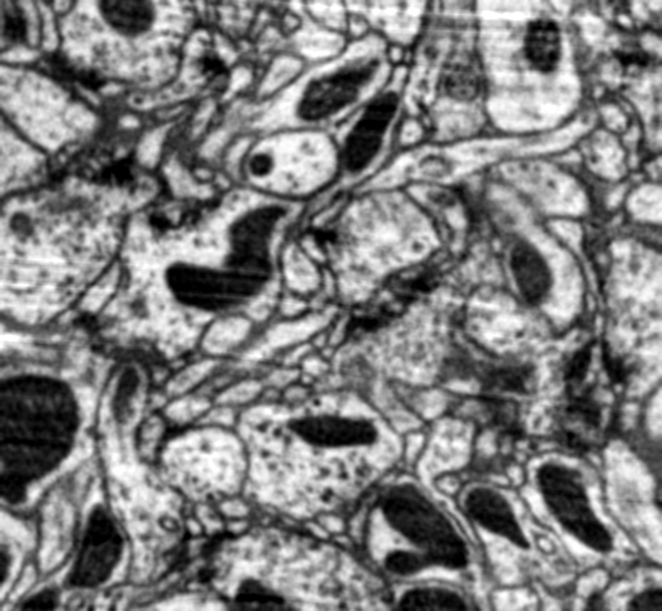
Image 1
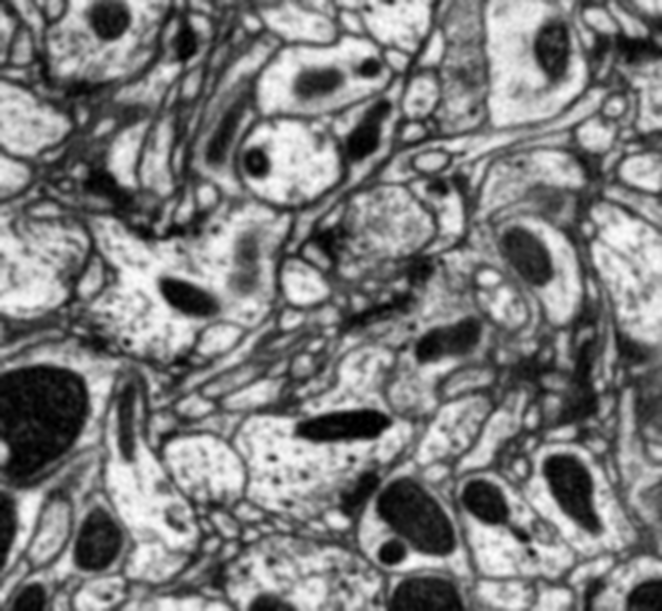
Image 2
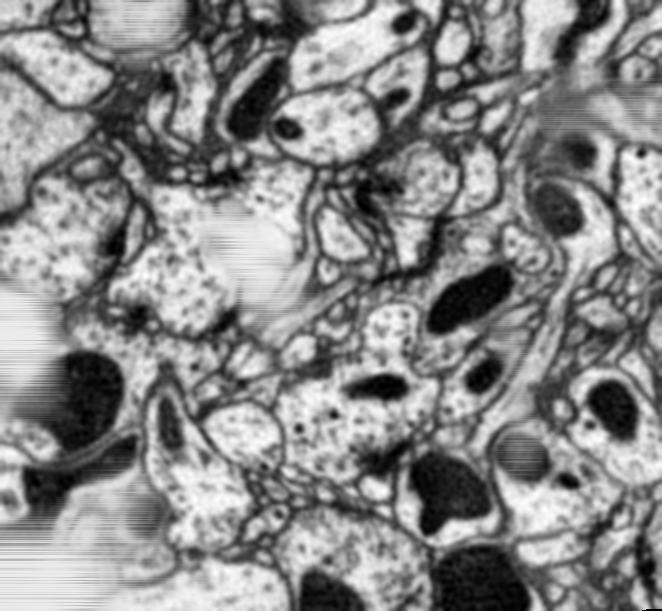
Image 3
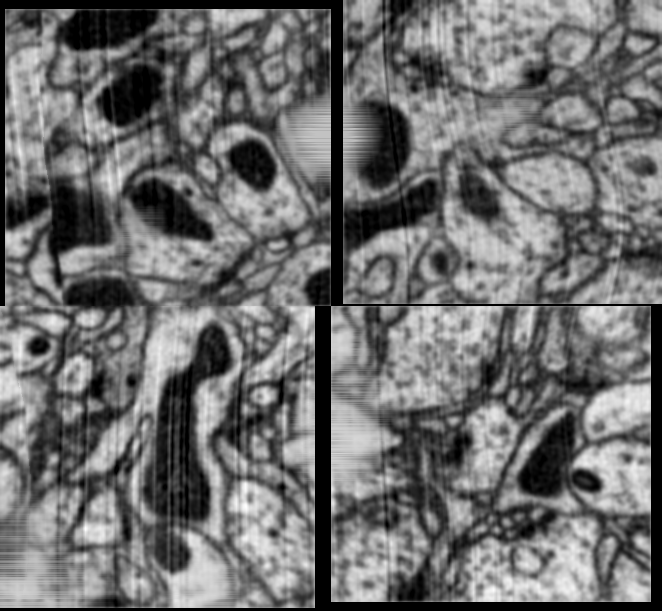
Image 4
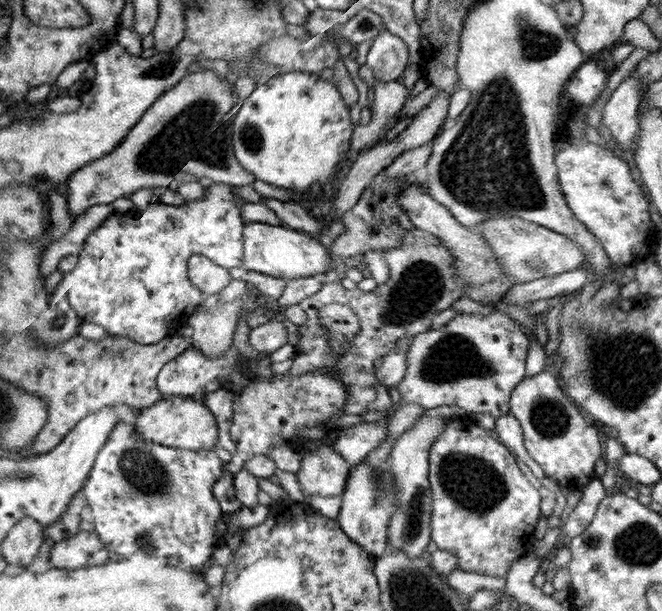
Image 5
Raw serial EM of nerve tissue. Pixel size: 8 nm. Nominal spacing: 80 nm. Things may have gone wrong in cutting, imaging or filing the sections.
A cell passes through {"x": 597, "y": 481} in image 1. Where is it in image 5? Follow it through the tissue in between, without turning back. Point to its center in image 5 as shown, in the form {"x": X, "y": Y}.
{"x": 555, "y": 434}

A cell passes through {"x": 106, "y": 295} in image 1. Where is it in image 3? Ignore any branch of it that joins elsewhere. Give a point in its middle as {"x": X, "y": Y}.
{"x": 135, "y": 238}

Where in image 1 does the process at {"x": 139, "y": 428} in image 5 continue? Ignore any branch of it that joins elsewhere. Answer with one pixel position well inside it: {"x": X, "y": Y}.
{"x": 209, "y": 464}

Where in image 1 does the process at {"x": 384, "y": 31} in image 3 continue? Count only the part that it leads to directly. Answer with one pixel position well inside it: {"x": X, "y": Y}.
{"x": 327, "y": 93}

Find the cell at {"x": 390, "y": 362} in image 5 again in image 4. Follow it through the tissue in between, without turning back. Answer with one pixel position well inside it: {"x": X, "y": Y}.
{"x": 652, "y": 179}

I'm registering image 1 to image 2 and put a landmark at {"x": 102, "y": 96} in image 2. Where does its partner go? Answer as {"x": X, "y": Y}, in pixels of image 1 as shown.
{"x": 119, "y": 91}

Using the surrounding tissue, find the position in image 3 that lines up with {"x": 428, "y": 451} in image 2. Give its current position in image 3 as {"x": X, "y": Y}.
{"x": 456, "y": 412}

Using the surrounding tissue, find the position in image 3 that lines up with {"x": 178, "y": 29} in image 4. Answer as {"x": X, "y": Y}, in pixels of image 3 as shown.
{"x": 532, "y": 291}

